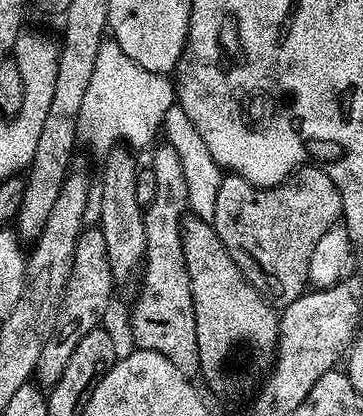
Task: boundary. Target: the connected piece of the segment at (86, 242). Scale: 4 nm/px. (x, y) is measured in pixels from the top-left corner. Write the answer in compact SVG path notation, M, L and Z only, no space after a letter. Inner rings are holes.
M97 227L84 228L75 244L75 262L71 274L67 277L67 287L63 290L61 308L57 313L57 320L47 334L47 340L41 351L37 381L40 386L50 387L65 375L65 367L69 363L69 355L81 343L89 331L93 331L100 324L99 321L107 313L111 305L111 292L117 285L117 278L111 273L109 255L105 251L105 235Z

